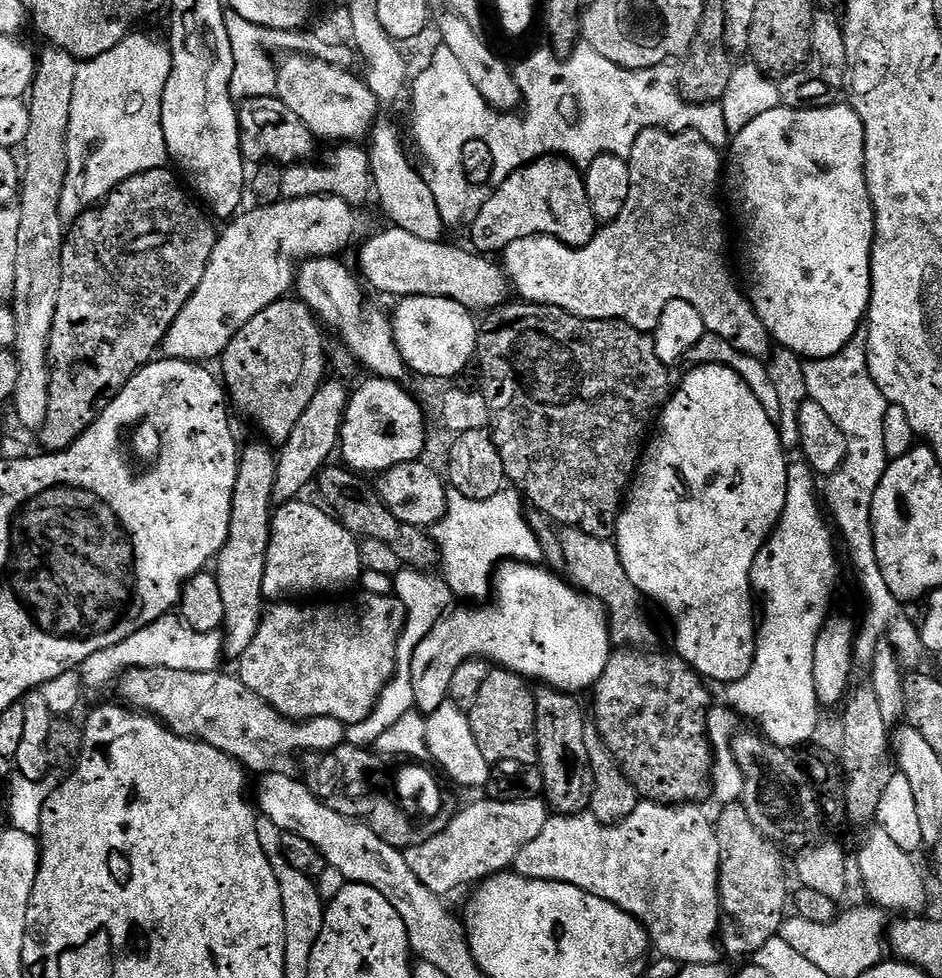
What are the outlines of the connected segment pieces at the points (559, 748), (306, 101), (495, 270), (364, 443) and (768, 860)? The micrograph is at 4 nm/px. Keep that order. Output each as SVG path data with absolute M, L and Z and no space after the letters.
M540 686L535 689L535 694L536 741L540 751L538 767L544 779L546 803L557 816L587 813L596 787L590 754L586 750L585 705L583 708L573 693L559 692L557 688Z
M288 54L279 61L276 69L276 95L300 121L308 127L313 136L335 142L360 142L371 133L377 119L378 101L359 75L328 60L316 60L312 56Z
M388 226L385 232L372 236L364 244L360 252L360 268L368 279L372 288L385 292L388 296L403 298L407 296L437 296L438 298L452 299L462 306L477 310L495 310L505 303L510 296L510 285L499 263L491 264L489 257L477 254L467 247L455 248L452 244L444 244L440 240L414 238L414 234L406 234L406 230L395 226Z
M368 378L360 389L351 393L348 408L344 411L344 424L340 427L339 455L344 455L343 463L357 474L374 472L381 474L402 463L419 461L424 455L424 412L420 404L404 389L400 382Z
M743 803L725 804L719 810L720 817L715 817L714 827L720 847L720 904L723 913L732 917L738 927L736 934L723 935L722 948L727 955L729 952L748 958L777 936L785 922L790 908L788 876L784 873L781 849L750 822Z

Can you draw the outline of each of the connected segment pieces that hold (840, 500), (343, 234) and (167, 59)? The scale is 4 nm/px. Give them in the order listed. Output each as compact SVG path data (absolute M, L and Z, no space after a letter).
M867 331L857 332L855 338L844 349L830 358L808 360L804 364L804 370L806 390L808 391L807 399L818 402L818 406L822 406L822 410L826 410L826 414L830 414L834 426L838 426L838 430L842 430L842 434L846 438L848 457L844 459L840 469L826 480L826 484L828 484L826 508L830 516L830 511L832 511L831 519L834 521L835 531L838 536L838 531L840 531L840 536L844 539L845 546L848 547L848 556L852 559L853 570L856 571L856 584L860 587L865 602L868 603L868 617L865 618L864 625L861 623L858 628L855 659L857 661L864 660L864 662L872 661L881 647L880 639L888 636L887 643L896 649L896 655L900 657L901 665L916 664L926 656L924 644L920 641L920 629L915 623L911 624L904 617L905 605L896 600L894 594L890 594L890 586L886 586L886 578L882 578L882 570L878 566L878 554L874 550L874 530L872 529L874 490L878 490L878 482L882 482L882 474L886 474L890 463L886 454L885 435L883 434L883 422L886 419L889 402L882 394L882 390L878 390L878 386L870 374Z
M307 196L297 200L282 198L276 204L252 206L249 212L241 211L225 227L229 228L219 233L214 254L210 254L210 262L206 266L206 274L202 274L202 282L198 282L198 290L194 290L164 336L163 355L170 360L193 362L215 361L223 356L234 334L238 334L238 330L242 330L242 326L246 326L254 314L266 310L266 306L276 300L285 299L293 291L301 261L309 257L341 255L340 251L356 236L356 212L352 208L355 207L341 196Z
M133 31L131 36L128 36L122 42L118 42L118 46L114 46L114 50L106 50L106 54L98 54L98 58L85 60L76 69L74 102L70 106L70 124L68 126L68 141L66 142L68 182L60 195L60 215L64 217L65 221L76 220L83 212L97 207L117 186L126 182L126 178L134 178L134 174L146 170L163 168L169 163L166 134L162 134L162 94L166 90L166 82L172 73L172 49L167 39L159 40L156 36L147 36L146 33L140 31Z

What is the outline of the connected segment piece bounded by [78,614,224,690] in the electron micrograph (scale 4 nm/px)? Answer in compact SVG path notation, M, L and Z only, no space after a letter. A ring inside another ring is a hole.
M179 615L159 616L145 628L139 628L130 638L90 654L78 669L85 689L104 688L108 683L129 672L132 668L161 668L162 670L186 670L187 672L215 672L221 667L224 656L224 634L217 630L199 633L184 622Z

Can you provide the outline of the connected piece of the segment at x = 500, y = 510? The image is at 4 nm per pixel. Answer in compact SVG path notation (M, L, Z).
M456 489L446 493L445 516L430 528L432 541L440 553L440 564L444 581L450 586L453 597L460 602L484 602L489 599L497 568L505 562L539 565L543 561L543 548L525 516L526 504L519 492L505 490L494 494L494 498L476 500L466 498Z

